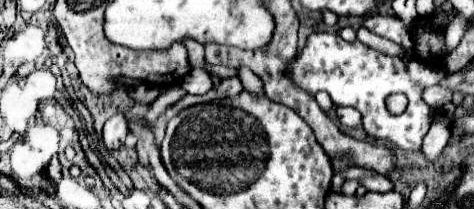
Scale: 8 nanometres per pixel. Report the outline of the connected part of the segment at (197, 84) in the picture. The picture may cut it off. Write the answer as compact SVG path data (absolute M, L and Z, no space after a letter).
M192 69L184 79L182 79L182 89L192 95L204 95L212 89L210 75L204 69Z

